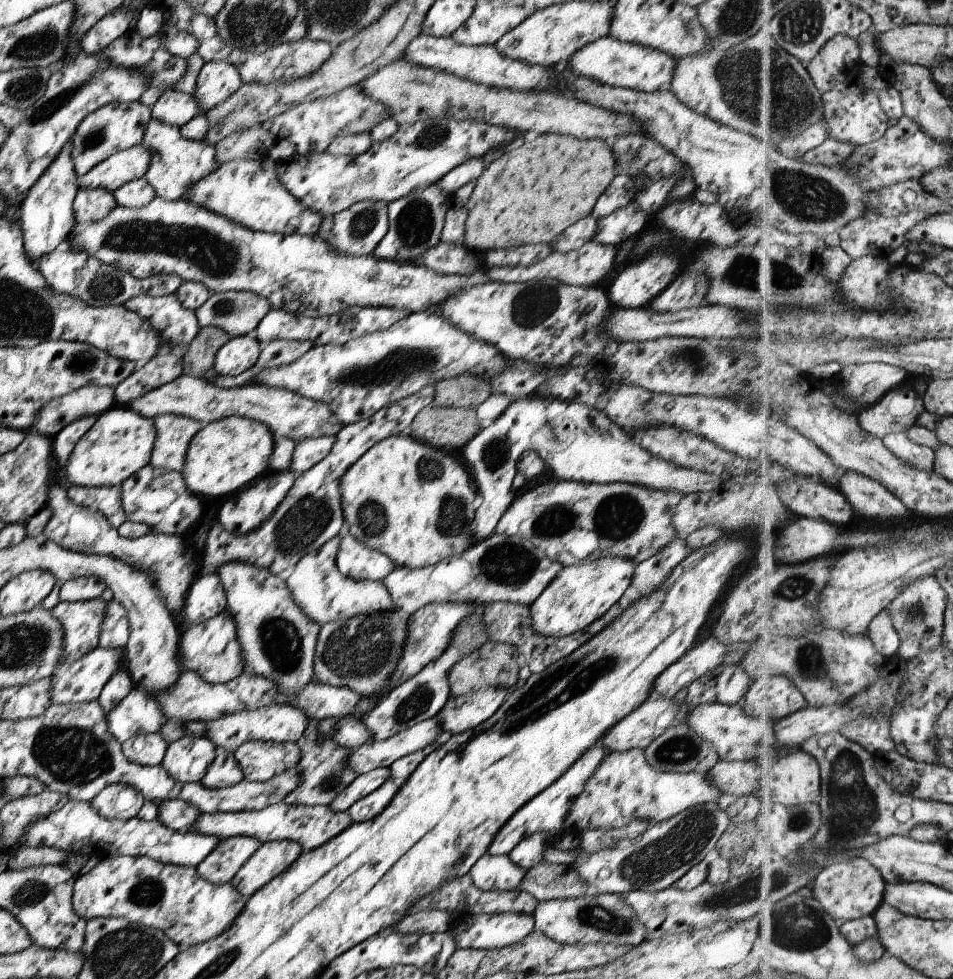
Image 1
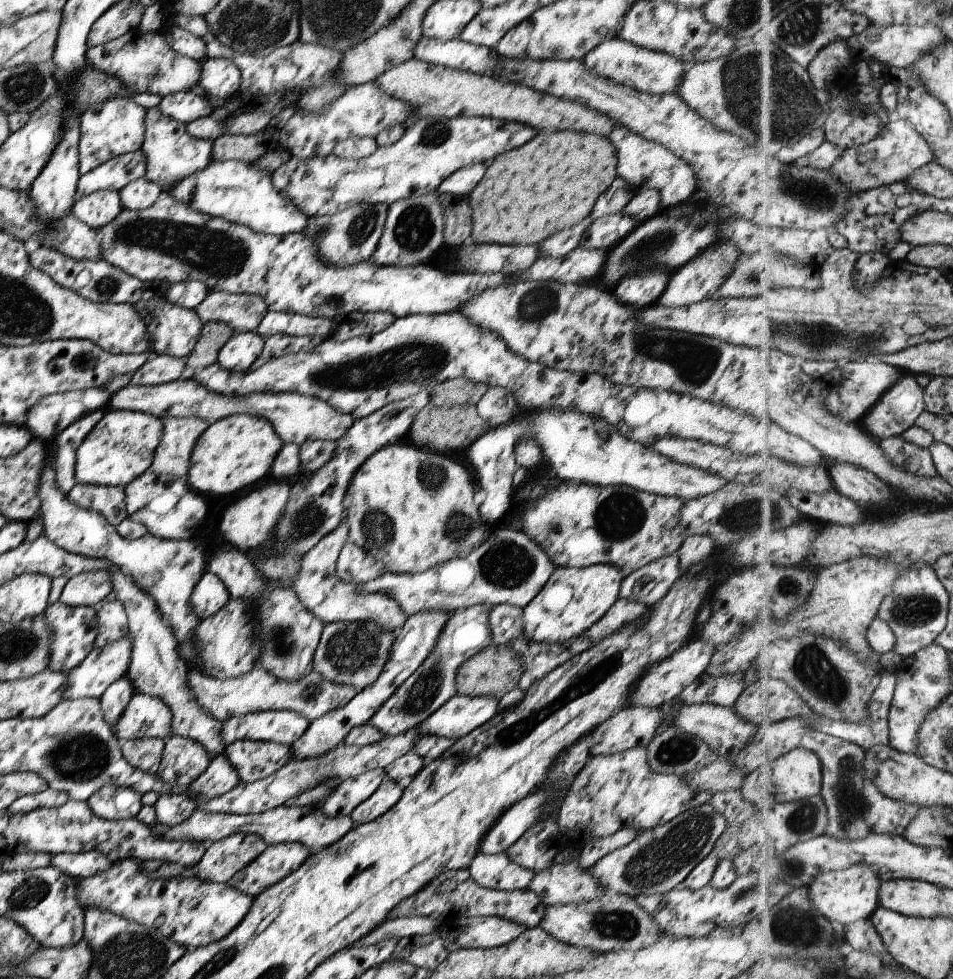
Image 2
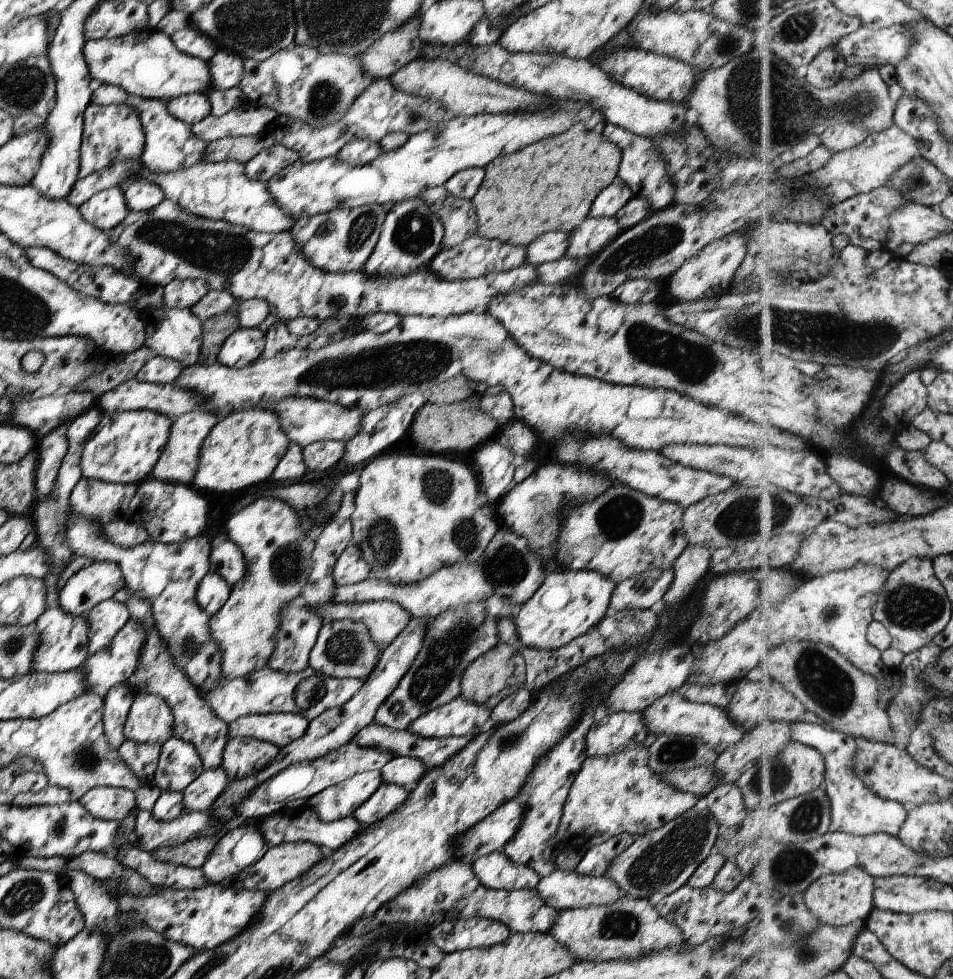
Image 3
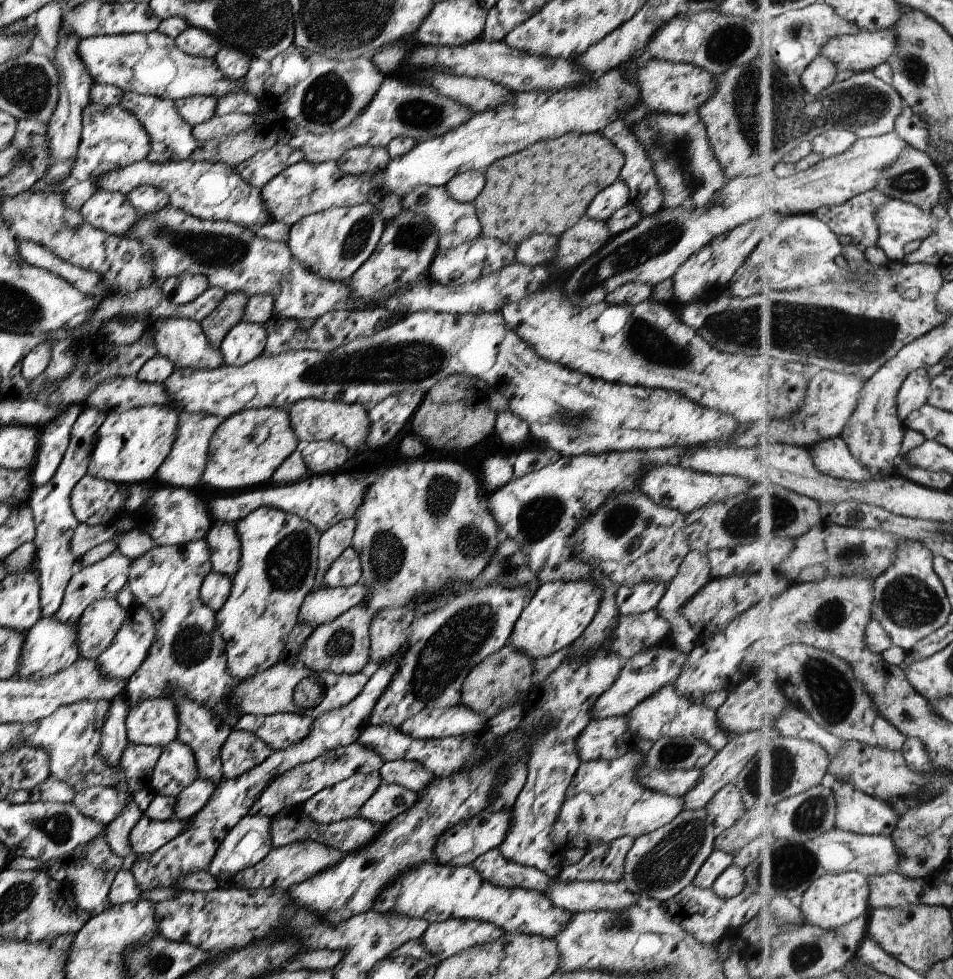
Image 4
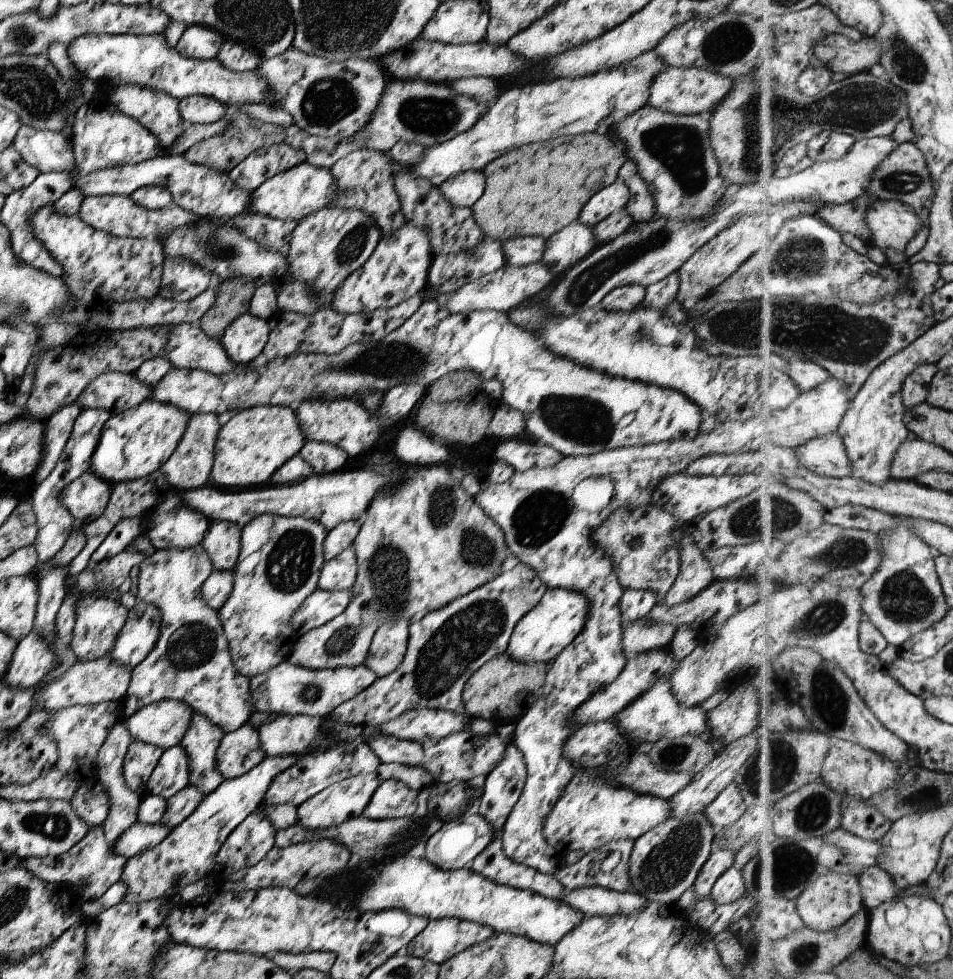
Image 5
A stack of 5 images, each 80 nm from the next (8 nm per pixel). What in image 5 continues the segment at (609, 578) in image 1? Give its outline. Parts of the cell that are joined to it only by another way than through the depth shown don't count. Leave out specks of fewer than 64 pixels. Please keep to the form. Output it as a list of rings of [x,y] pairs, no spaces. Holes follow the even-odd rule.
[[[546,588],[539,602],[513,627],[505,653],[515,662],[549,664],[579,634],[587,614],[588,602],[581,593]]]

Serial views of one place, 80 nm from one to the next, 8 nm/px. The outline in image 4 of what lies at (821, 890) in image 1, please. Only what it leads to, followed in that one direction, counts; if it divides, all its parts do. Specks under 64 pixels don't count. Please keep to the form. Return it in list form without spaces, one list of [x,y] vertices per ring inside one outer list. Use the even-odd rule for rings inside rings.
[[[852,871],[837,875],[825,873],[823,877],[815,880],[797,901],[806,923],[819,926],[825,932],[829,932],[850,924],[857,918],[868,917],[871,911],[869,896],[871,896],[869,876]]]

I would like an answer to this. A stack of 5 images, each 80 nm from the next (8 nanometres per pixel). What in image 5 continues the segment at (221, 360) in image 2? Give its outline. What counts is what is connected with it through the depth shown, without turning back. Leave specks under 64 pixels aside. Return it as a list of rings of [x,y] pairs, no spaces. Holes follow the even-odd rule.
[[[243,313],[234,318],[219,338],[223,350],[236,365],[247,365],[260,359],[269,326],[266,319]]]

